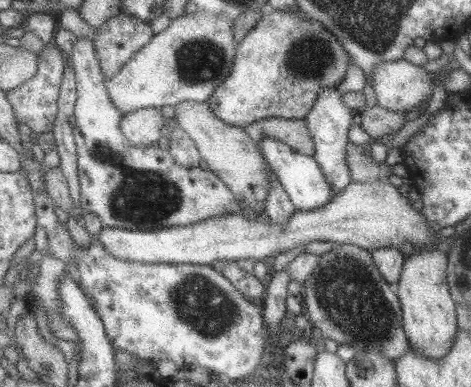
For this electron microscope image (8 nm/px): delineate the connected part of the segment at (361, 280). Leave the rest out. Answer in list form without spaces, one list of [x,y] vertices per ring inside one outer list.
[[[335,243],[333,251],[323,254],[313,274],[304,282],[302,297],[307,319],[321,330],[323,338],[349,344],[358,350],[377,350],[389,360],[409,350],[403,328],[399,297],[377,269],[372,254],[347,243]]]

